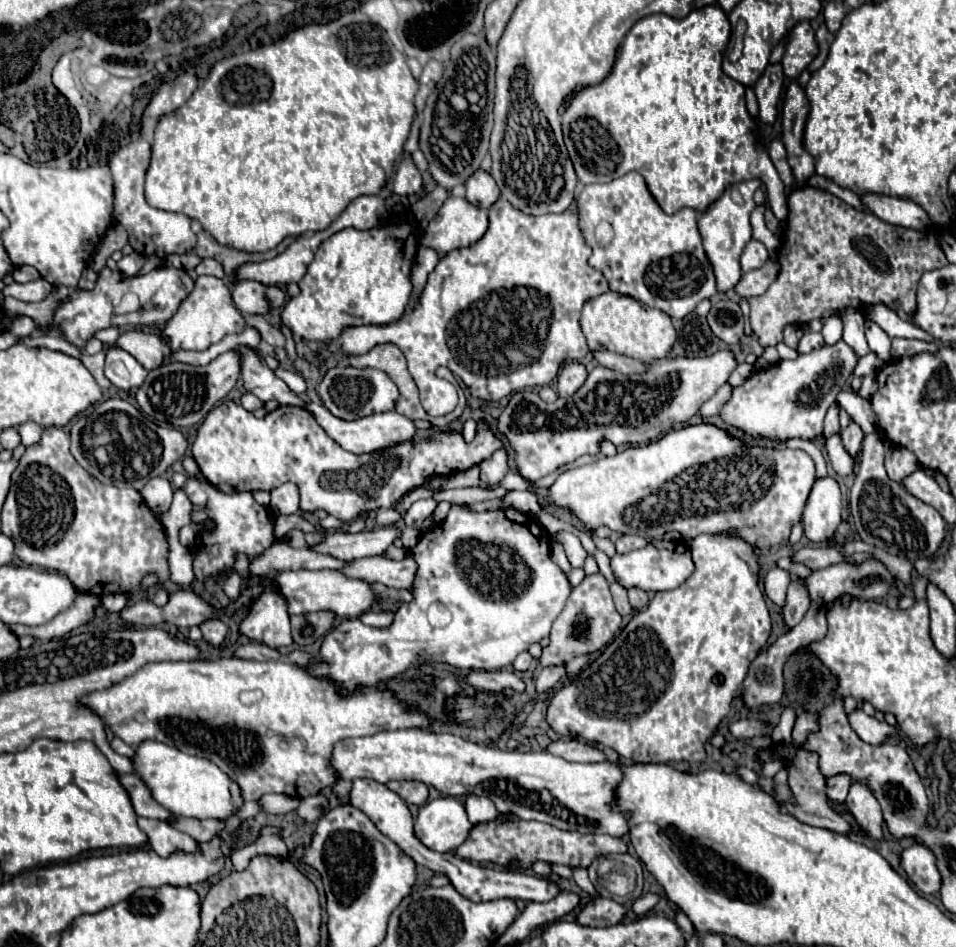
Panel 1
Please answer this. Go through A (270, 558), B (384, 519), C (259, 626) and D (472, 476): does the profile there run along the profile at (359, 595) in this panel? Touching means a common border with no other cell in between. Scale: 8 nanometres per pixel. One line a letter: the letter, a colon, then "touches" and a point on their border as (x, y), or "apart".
A: touches (305, 569)
B: apart
C: touches (281, 594)
D: apart

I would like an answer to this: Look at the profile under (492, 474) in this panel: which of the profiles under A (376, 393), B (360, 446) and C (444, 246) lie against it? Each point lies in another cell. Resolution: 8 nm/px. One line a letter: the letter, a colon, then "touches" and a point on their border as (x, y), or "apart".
A: apart
B: apart
C: apart

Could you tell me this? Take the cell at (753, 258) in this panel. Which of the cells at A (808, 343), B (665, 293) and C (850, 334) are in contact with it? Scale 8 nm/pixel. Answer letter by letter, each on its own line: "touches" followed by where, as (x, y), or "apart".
A: apart
B: apart
C: apart

